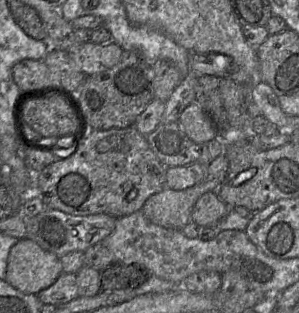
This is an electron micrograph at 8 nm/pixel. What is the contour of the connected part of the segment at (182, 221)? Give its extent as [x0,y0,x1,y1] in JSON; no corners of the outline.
[141,177,220,230]

